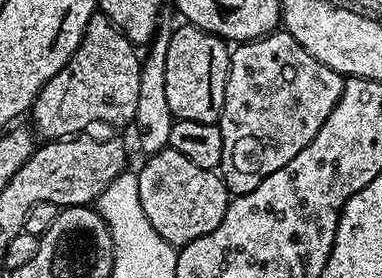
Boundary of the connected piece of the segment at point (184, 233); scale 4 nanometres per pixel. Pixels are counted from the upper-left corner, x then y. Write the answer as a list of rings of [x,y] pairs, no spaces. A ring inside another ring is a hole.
[[[172,147],[156,151],[143,160],[144,168],[138,171],[138,190],[143,212],[158,235],[179,249],[206,233],[214,233],[226,217],[230,192],[223,178],[216,171],[198,169],[187,157],[182,157]]]

